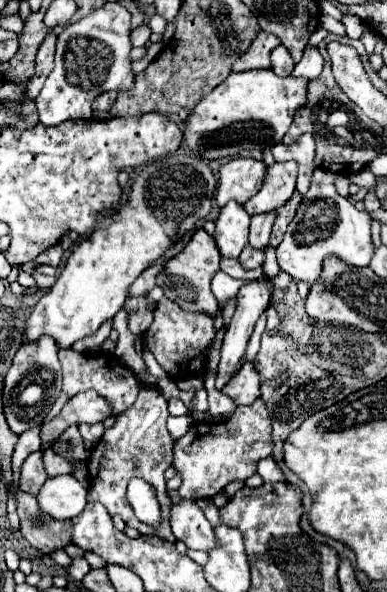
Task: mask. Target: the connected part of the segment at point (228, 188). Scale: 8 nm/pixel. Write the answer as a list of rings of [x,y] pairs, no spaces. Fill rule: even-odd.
[[[236,157],[224,163],[220,167],[220,177],[218,177],[216,205],[224,207],[228,201],[244,205],[252,195],[256,195],[256,189],[260,189],[264,171],[266,165],[254,159]]]

